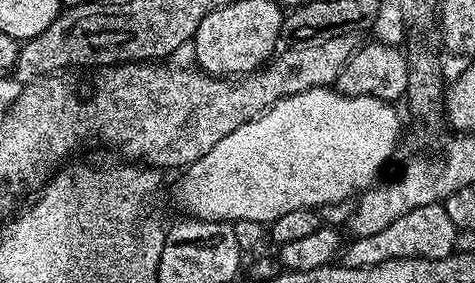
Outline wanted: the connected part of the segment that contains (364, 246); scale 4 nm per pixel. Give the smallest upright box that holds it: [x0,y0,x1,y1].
[342,201,457,267]

